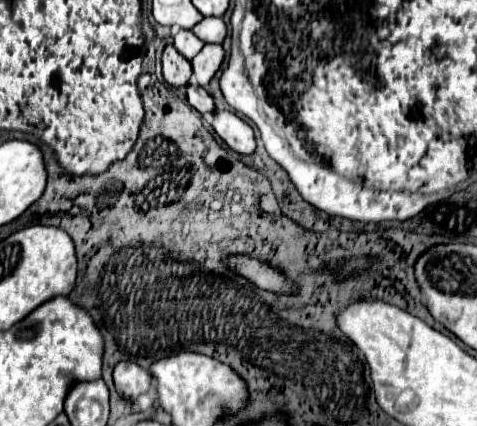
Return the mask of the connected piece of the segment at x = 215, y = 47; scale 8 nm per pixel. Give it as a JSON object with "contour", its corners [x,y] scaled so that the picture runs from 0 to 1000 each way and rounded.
{"contour":[[[428,103],[428,113],[403,136],[403,160],[407,160],[403,188],[415,202],[432,207],[453,164],[461,160],[465,141],[470,141],[470,117],[461,103]]]}

